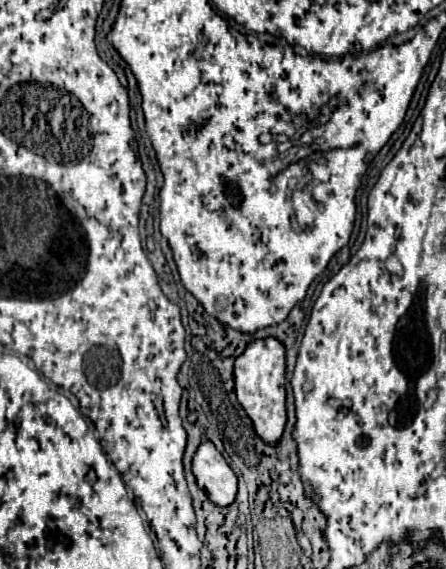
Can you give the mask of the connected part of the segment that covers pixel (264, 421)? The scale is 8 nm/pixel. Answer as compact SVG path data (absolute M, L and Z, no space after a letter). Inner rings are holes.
M268 337L254 341L246 347L246 351L236 359L234 375L236 375L236 393L238 401L248 413L248 417L254 423L256 433L262 437L262 441L268 441L268 445L276 445L284 433L286 425L286 389L284 389L284 347L280 341Z

